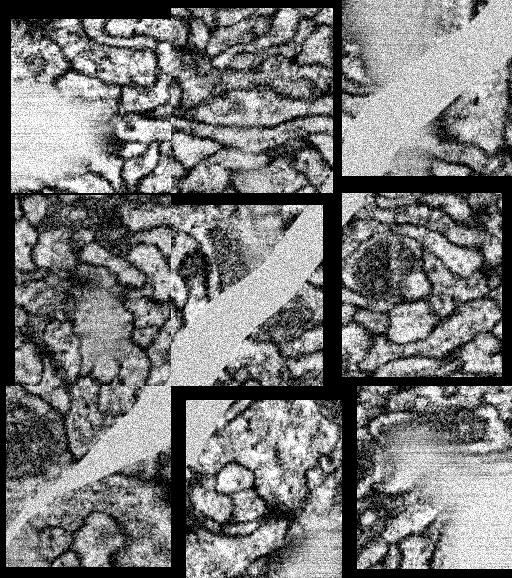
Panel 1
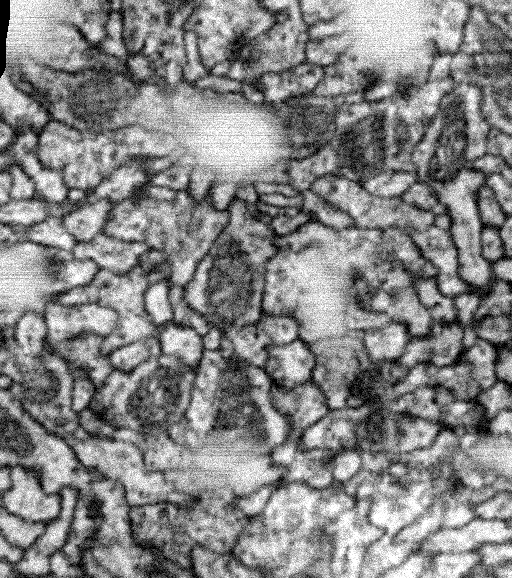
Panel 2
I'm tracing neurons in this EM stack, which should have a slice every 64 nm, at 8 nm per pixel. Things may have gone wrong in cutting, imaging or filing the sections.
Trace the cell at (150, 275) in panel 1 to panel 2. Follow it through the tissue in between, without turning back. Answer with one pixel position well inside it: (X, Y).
(184, 343)

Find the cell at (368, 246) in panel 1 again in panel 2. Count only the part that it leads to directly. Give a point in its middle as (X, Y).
(398, 299)

